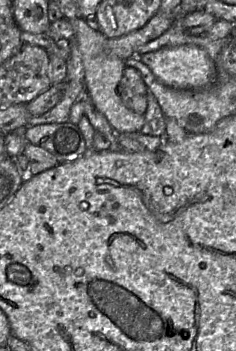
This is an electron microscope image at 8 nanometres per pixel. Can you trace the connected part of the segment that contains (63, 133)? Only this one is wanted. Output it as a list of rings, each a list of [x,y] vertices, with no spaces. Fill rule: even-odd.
[[[70,122],[24,126],[25,140],[55,155],[59,163],[73,161],[87,152],[82,132]]]

